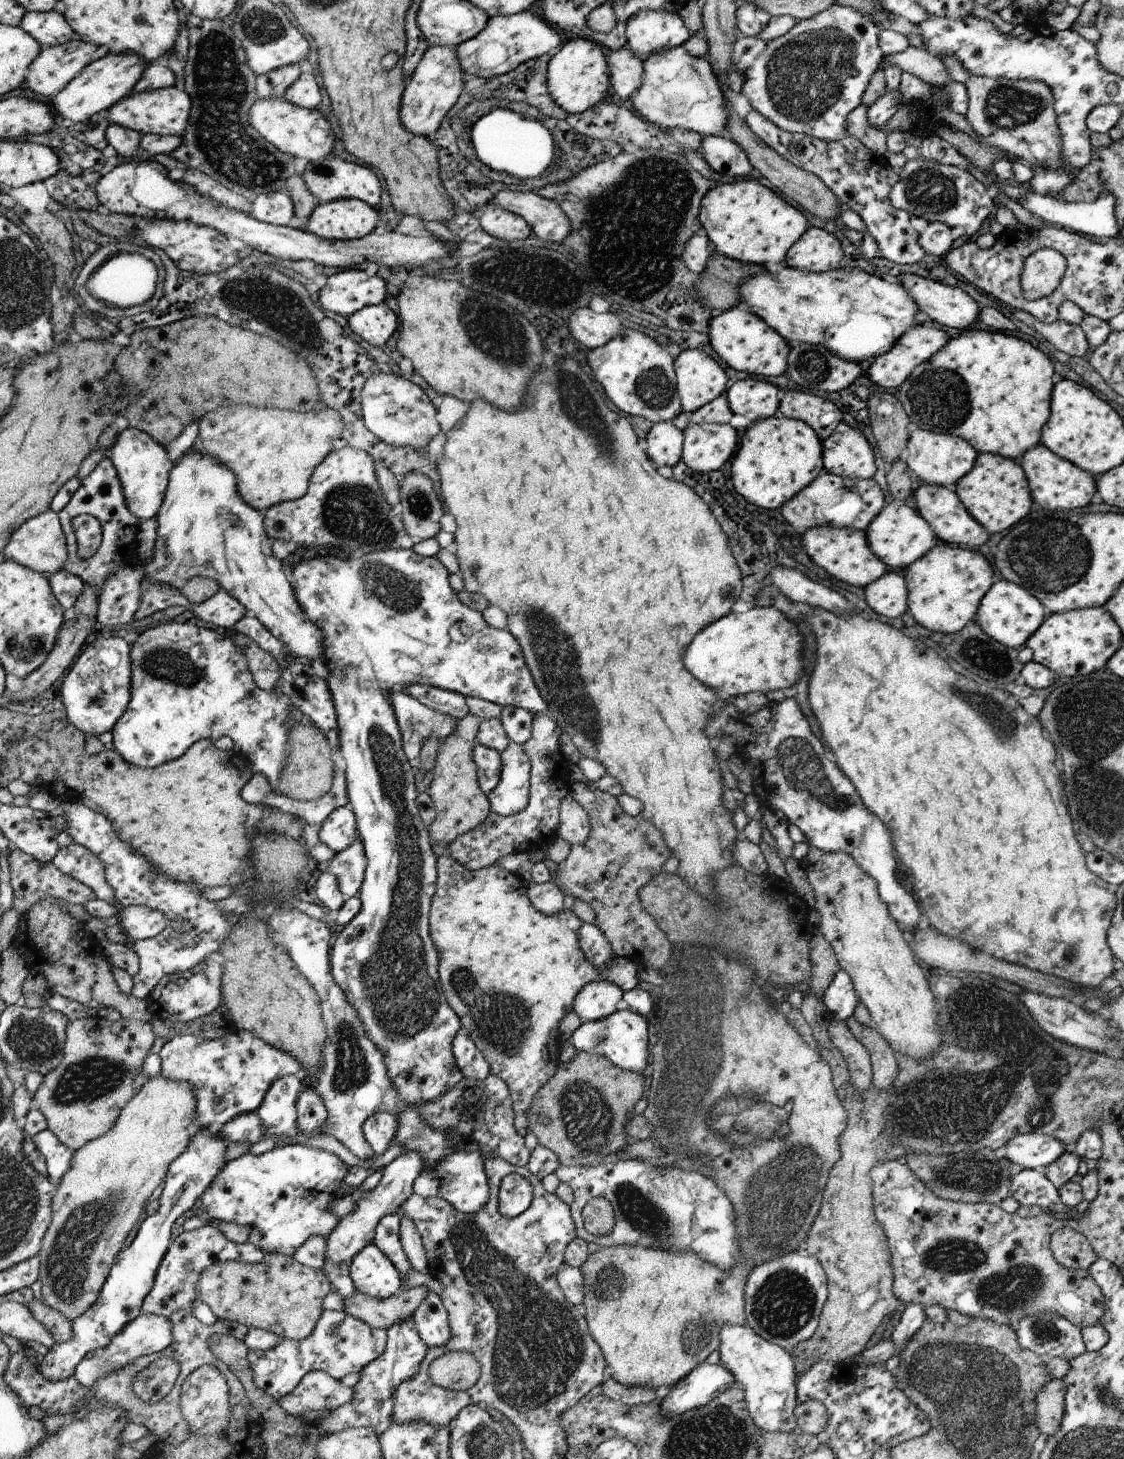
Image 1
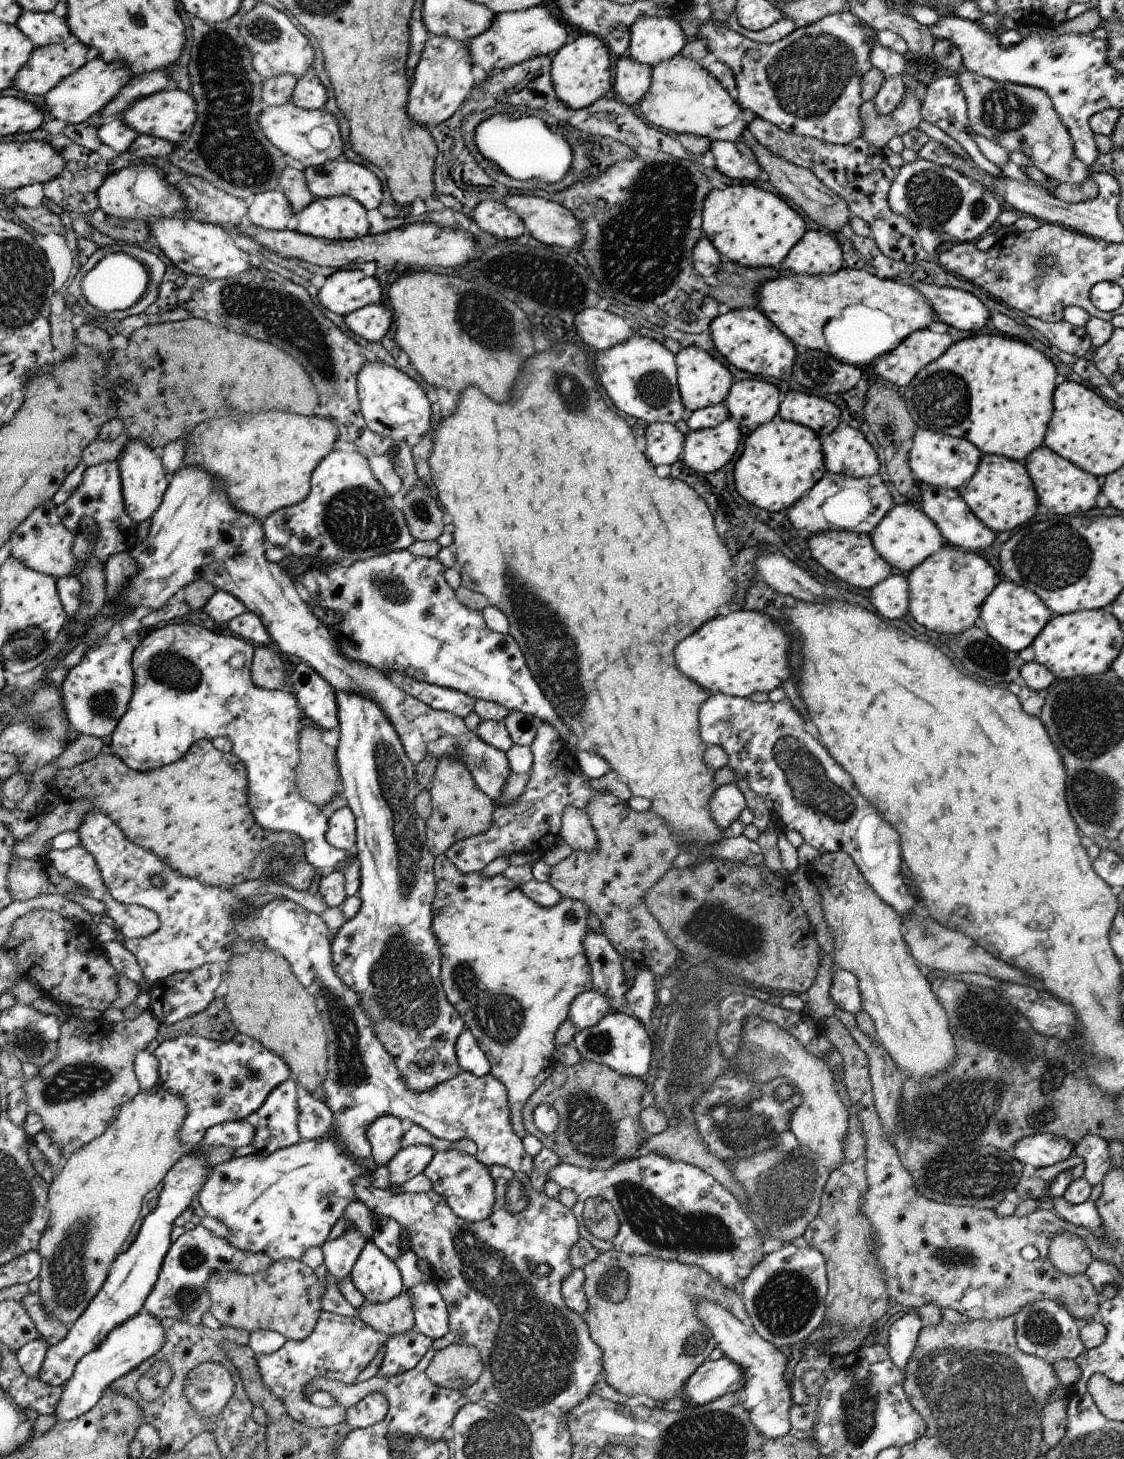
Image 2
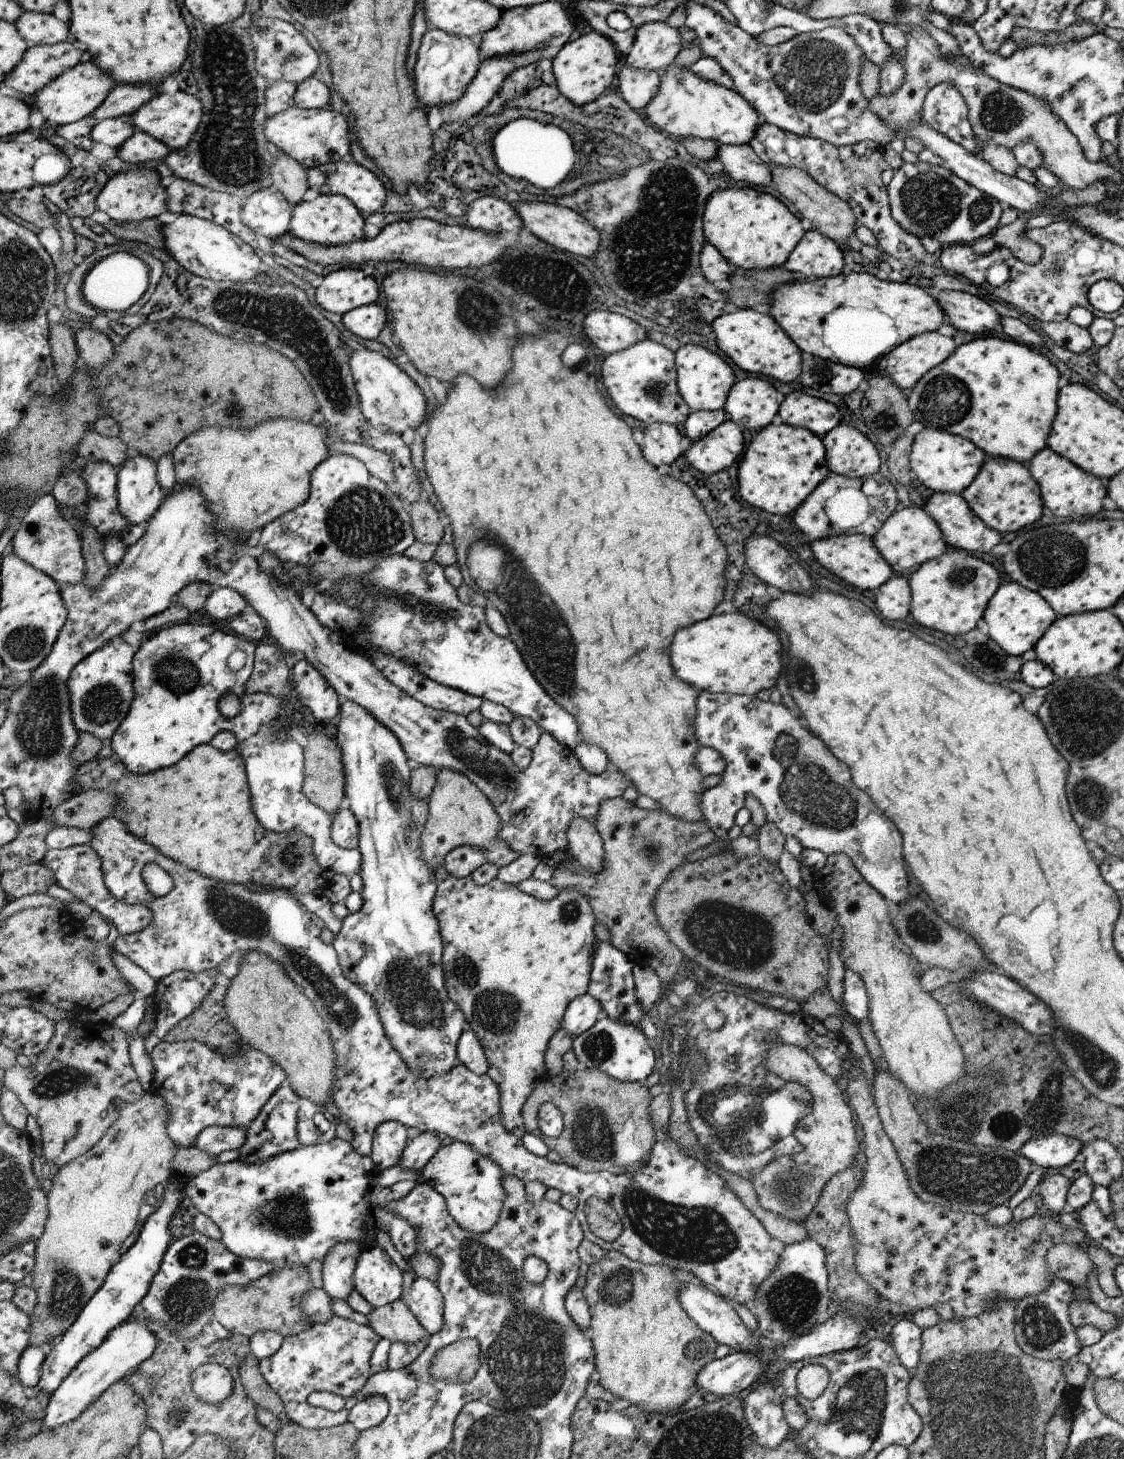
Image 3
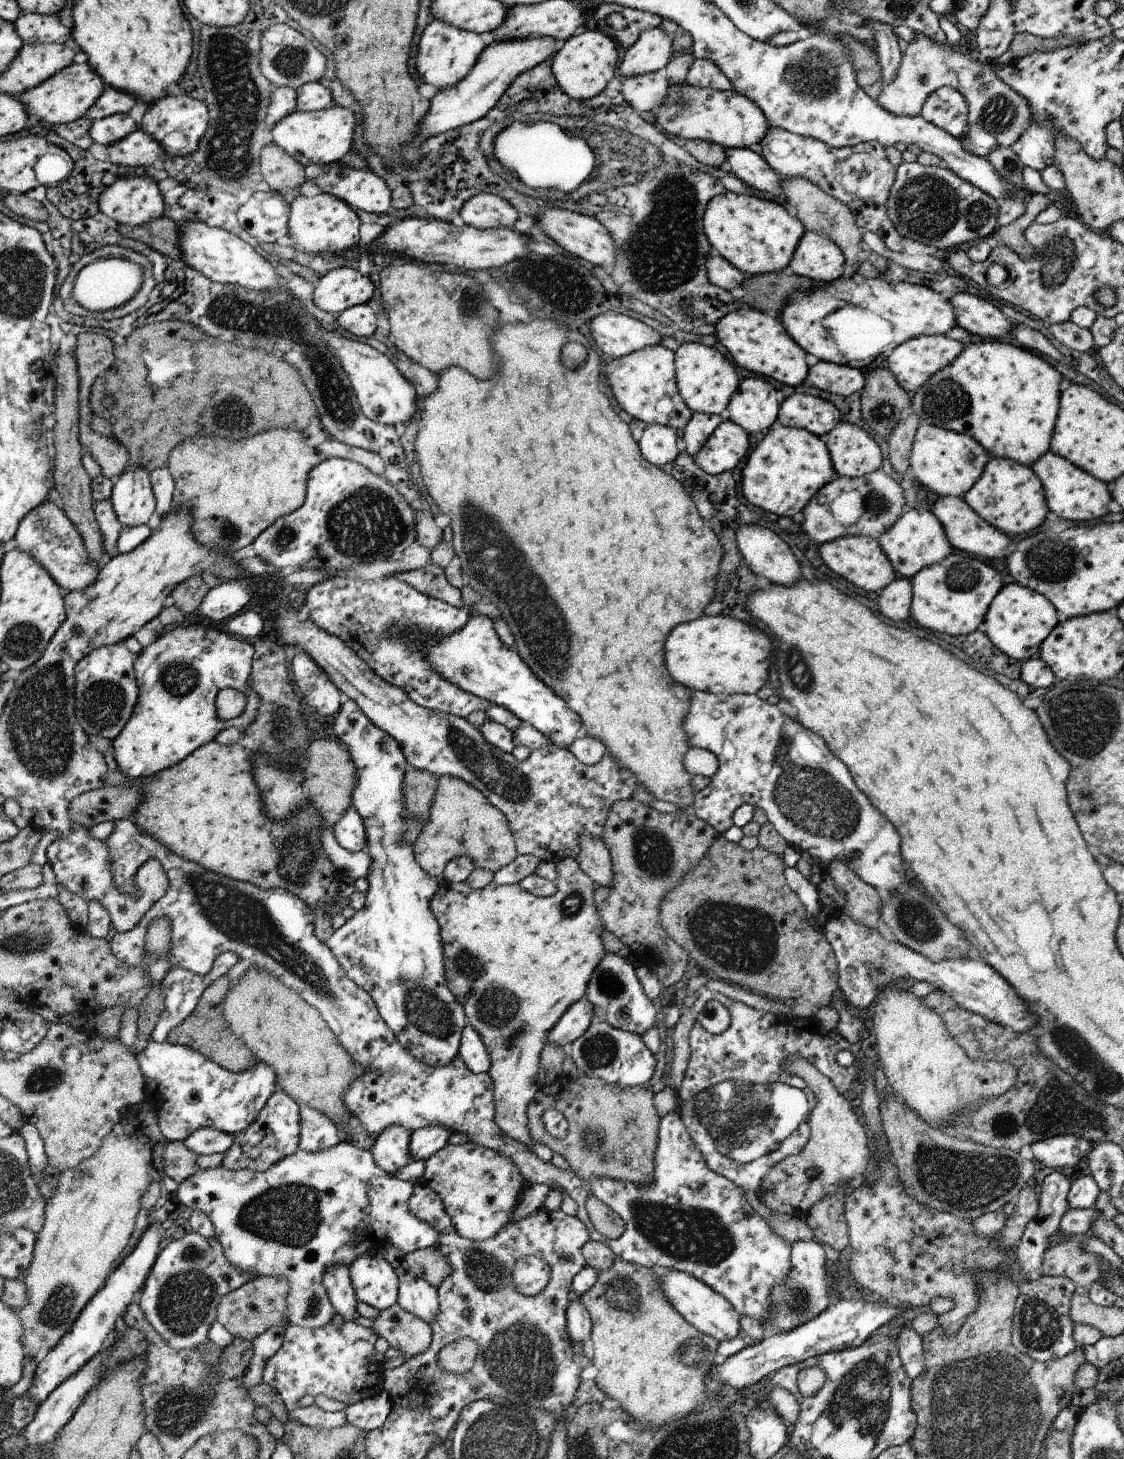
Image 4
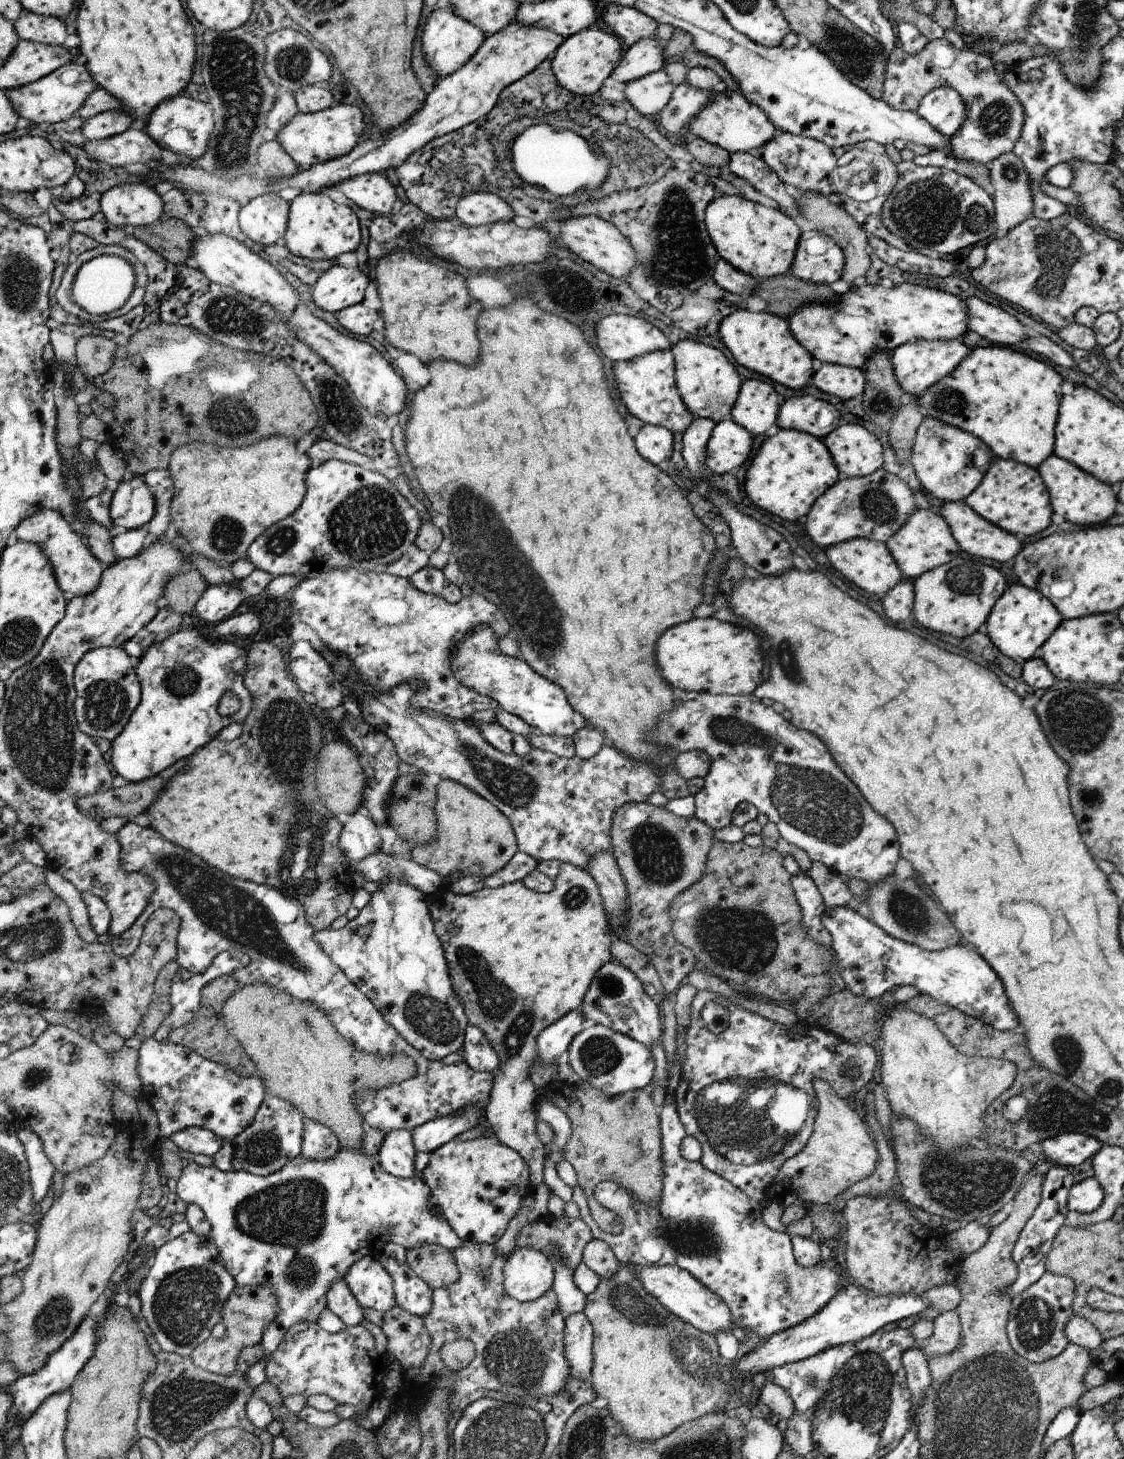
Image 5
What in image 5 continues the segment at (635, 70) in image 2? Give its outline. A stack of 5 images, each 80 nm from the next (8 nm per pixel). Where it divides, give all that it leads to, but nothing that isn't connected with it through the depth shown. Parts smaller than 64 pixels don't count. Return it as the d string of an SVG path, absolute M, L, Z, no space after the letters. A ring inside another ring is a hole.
M662 70L626 83L623 93L644 116L659 113L670 102L675 85Z

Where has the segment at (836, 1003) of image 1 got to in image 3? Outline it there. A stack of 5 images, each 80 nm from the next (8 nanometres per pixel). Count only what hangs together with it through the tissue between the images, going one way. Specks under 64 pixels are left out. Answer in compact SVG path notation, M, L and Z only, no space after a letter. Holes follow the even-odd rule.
M845 966L842 982L844 986L841 1003L843 1010L858 1021L869 1016L870 998L861 976Z

